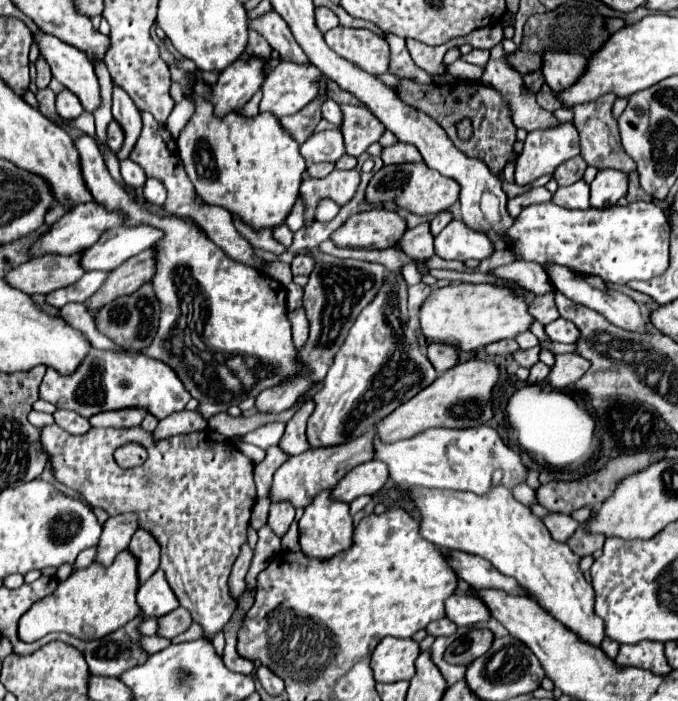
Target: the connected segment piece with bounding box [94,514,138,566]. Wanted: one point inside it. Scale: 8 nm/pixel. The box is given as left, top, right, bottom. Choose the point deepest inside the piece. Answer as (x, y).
(118, 530)

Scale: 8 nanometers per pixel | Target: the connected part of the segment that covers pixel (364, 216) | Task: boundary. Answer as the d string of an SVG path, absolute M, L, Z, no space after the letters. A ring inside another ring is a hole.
M374 208L350 216L334 234L332 242L338 248L368 248L384 250L396 246L406 232L406 220L396 212Z

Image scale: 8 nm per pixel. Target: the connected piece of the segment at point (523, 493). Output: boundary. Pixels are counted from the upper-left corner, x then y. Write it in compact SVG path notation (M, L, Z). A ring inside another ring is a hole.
M522 483L513 489L513 496L516 500L524 505L530 507L532 504L537 503L535 491L530 488L527 483Z

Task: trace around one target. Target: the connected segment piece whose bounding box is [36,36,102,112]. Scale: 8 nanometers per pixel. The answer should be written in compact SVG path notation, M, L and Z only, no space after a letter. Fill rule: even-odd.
M36 36L36 40L40 54L52 68L52 76L80 98L86 112L100 108L100 84L88 56L82 50L52 36Z

